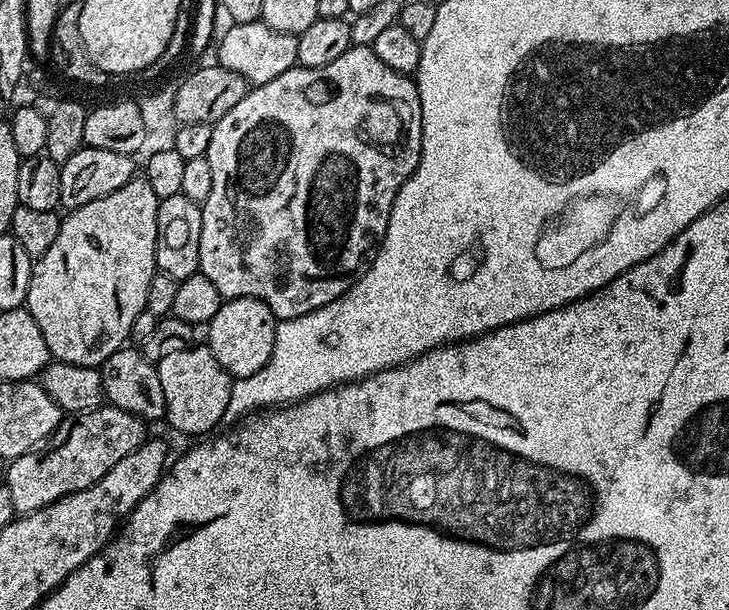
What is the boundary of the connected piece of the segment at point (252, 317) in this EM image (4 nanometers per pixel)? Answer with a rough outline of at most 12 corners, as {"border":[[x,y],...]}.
{"border":[[258,298],[225,299],[206,347],[229,376],[258,374],[277,323]]}

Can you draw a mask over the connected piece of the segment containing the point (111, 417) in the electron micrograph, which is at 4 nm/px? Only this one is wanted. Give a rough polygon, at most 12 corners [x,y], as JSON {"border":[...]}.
{"border":[[111,406],[61,419],[7,461],[17,514],[94,486],[144,443]]}

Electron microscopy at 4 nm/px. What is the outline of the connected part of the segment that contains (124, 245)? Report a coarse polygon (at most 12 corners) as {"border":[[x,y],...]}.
{"border":[[143,175],[61,219],[28,313],[55,359],[125,347],[157,275]]}

